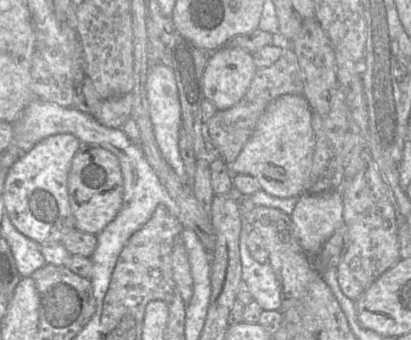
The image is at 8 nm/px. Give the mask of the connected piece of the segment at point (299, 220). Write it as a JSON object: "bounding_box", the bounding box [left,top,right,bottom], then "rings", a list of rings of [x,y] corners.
{"bounding_box":[290,190,343,257],"rings":[[[340,190],[301,194],[290,214],[295,236],[309,257],[315,257],[324,242],[343,224],[343,197]]]}

